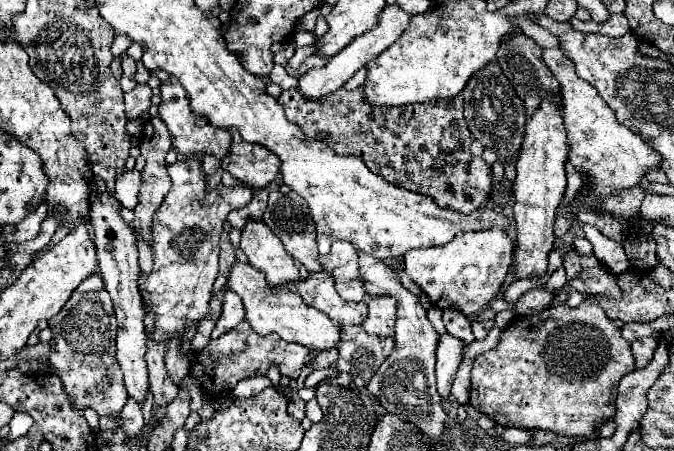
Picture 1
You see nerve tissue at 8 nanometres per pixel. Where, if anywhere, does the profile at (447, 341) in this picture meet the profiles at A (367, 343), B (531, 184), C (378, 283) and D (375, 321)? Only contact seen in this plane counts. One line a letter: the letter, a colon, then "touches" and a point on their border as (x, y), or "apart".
A: apart
B: apart
C: touches (435, 369)
D: apart

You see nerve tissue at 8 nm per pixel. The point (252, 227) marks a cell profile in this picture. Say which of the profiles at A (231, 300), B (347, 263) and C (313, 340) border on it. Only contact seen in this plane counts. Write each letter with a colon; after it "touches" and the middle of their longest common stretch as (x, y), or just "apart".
A: apart
B: apart
C: touches (265, 277)

